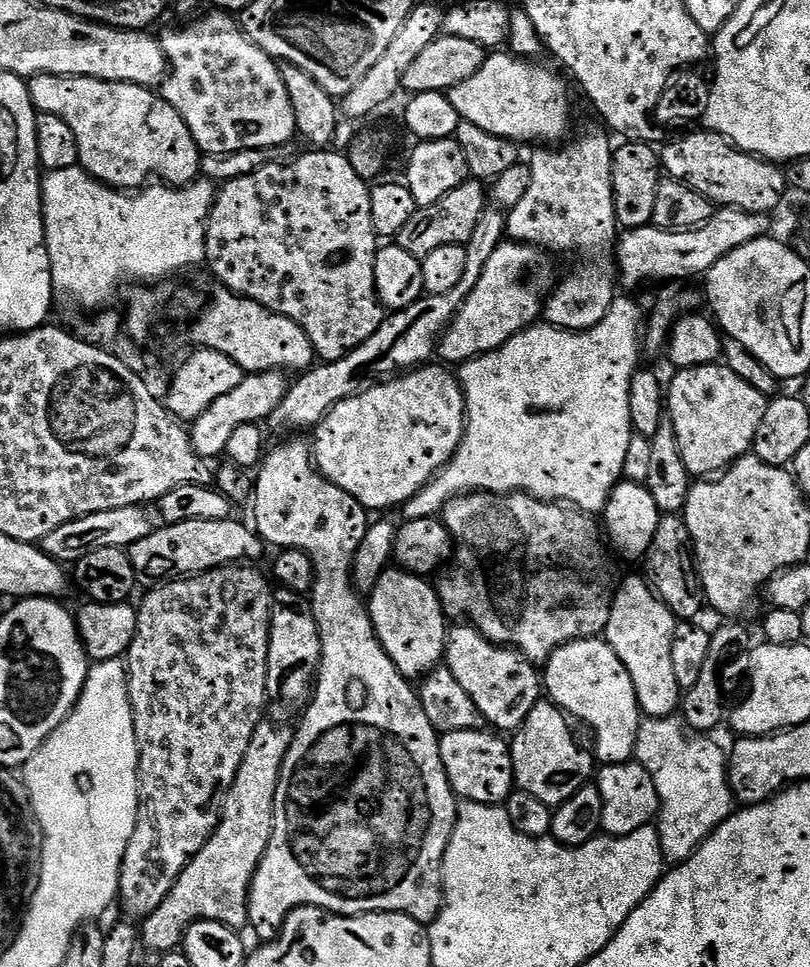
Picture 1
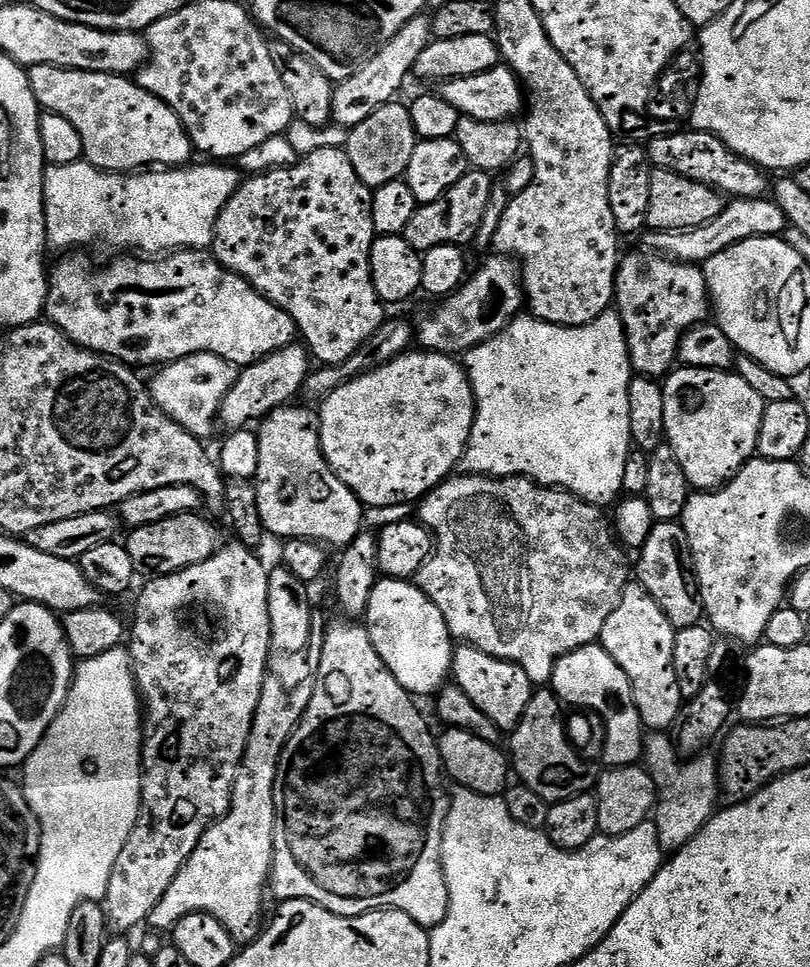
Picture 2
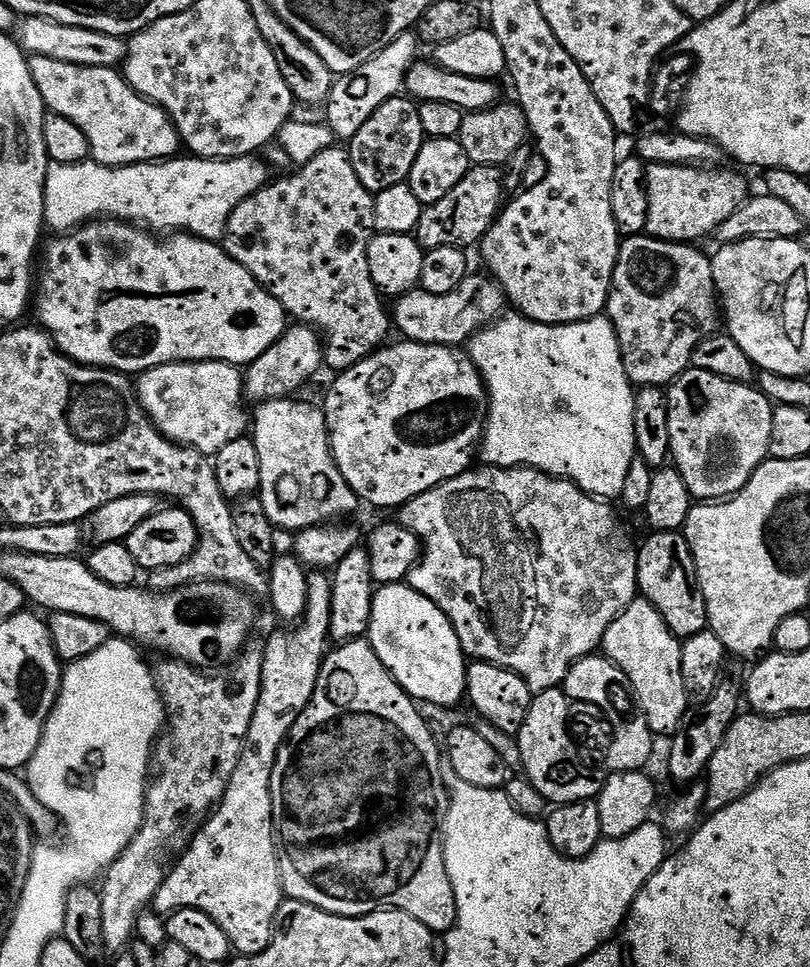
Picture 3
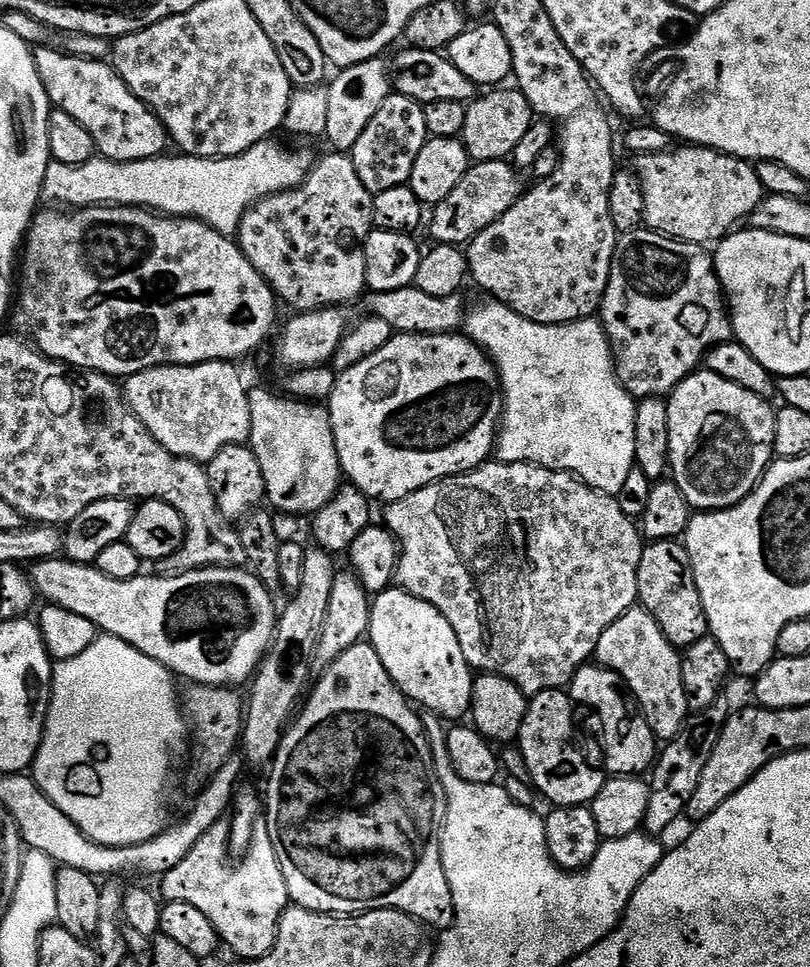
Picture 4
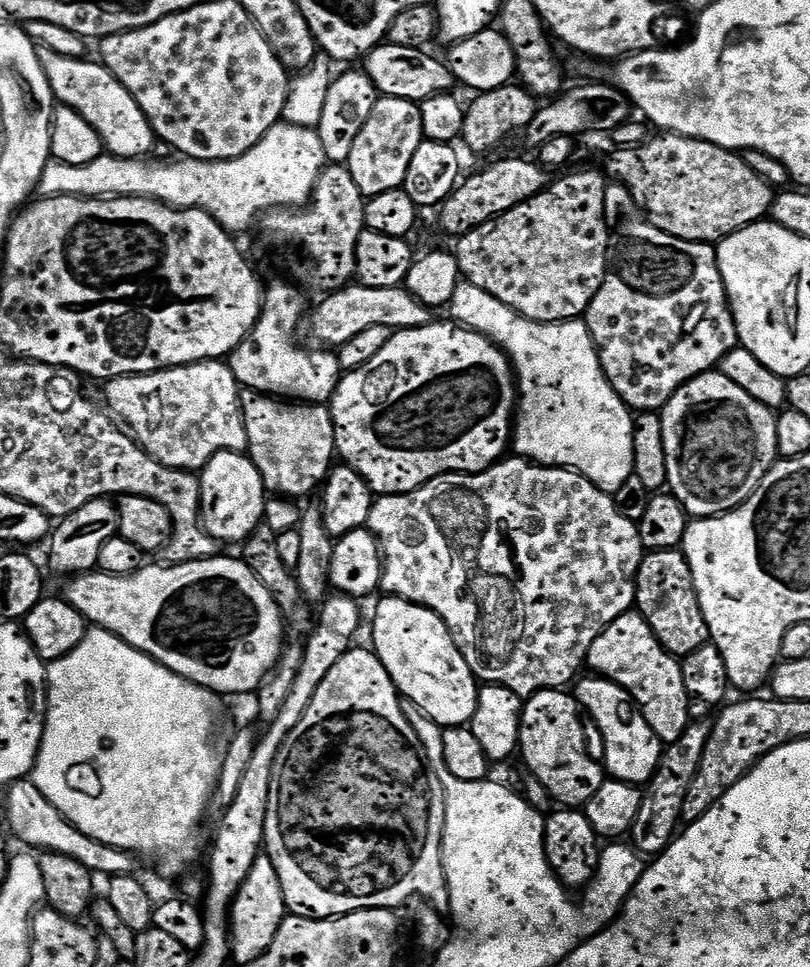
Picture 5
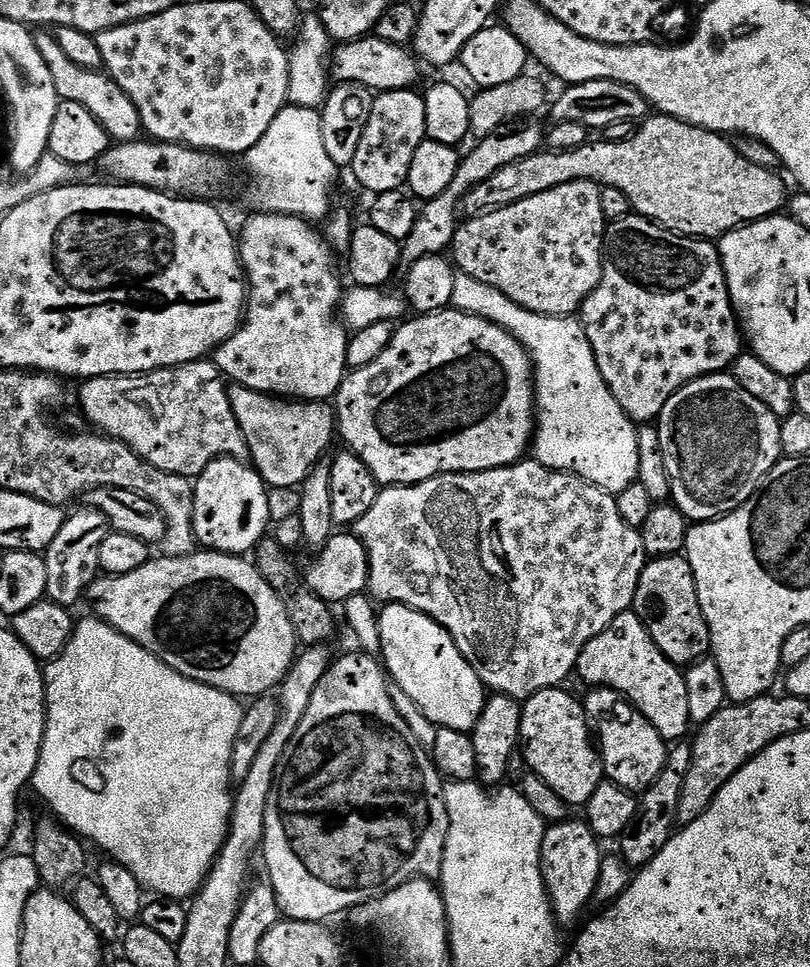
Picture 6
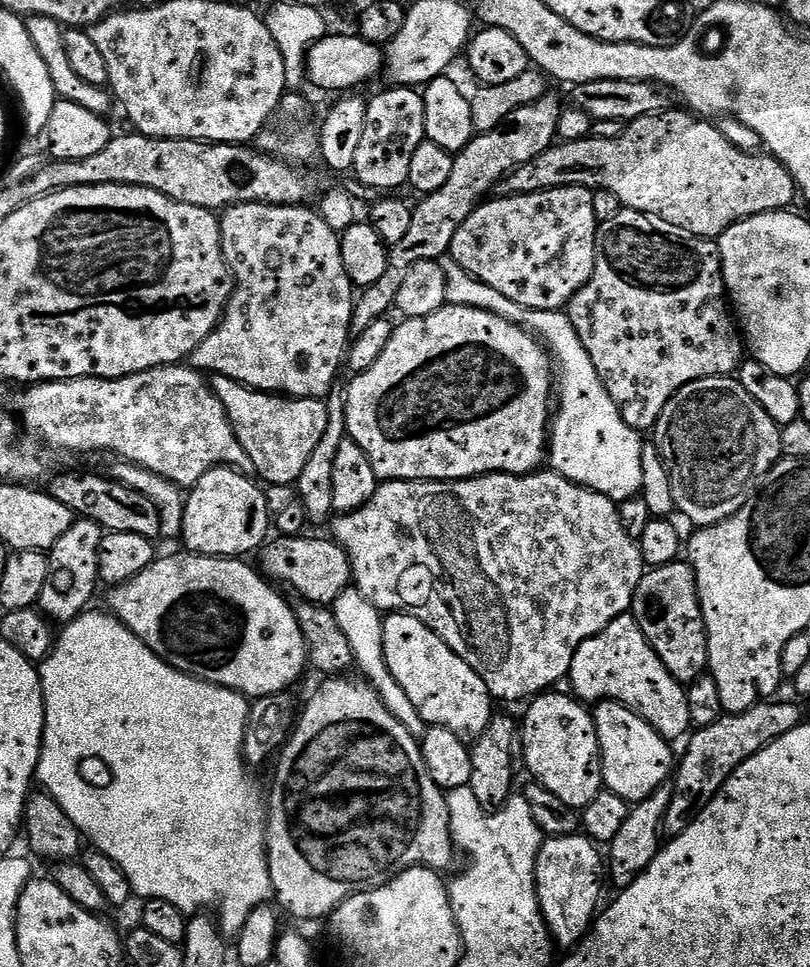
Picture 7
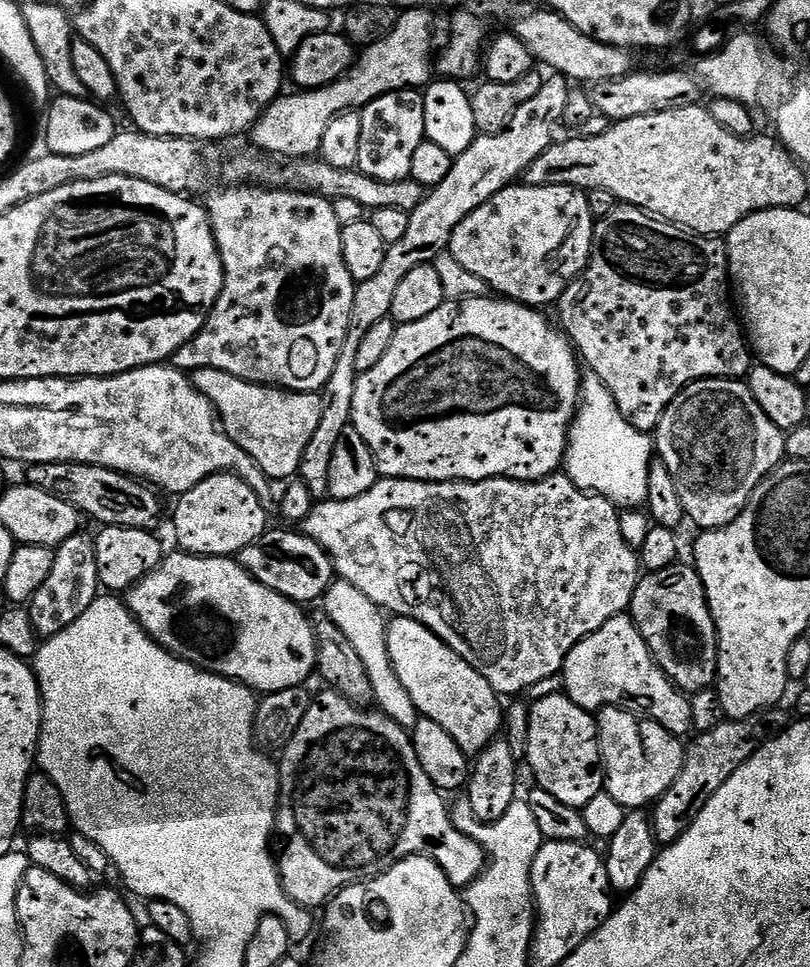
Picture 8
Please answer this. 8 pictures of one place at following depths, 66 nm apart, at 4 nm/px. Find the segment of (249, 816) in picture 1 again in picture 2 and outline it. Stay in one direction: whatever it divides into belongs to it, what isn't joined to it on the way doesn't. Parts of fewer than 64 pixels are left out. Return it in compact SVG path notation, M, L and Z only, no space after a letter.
M275 674L264 677L250 738L232 787L232 805L221 820L208 827L194 854L190 854L174 882L170 882L170 890L162 894L162 902L150 910L146 921L149 929L168 934L186 914L205 912L226 926L237 945L247 946L260 935L260 915L264 912L264 892L266 896L276 841L274 782L286 742L300 725L311 697L311 683L287 688Z

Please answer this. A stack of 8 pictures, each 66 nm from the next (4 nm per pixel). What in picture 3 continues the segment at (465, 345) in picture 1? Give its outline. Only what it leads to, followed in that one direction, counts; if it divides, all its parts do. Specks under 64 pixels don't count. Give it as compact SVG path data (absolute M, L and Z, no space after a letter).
M469 274L462 282L462 286L458 286L458 290L450 290L450 294L430 294L423 288L415 288L413 292L408 292L405 296L399 297L395 301L396 309L393 307L390 312L390 320L396 328L401 332L405 341L414 344L437 344L438 346L446 346L447 348L460 348L467 345L468 339L475 333L480 332L491 324L493 320L499 320L506 312L506 297L500 289L498 281L492 279L487 274Z

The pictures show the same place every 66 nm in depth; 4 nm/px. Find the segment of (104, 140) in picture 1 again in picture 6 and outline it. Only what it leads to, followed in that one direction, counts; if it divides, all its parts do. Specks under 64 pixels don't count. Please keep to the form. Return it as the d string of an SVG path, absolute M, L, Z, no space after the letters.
M37 31L35 37L38 54L42 54L42 62L46 62L50 78L54 78L54 86L61 101L69 100L78 102L78 106L86 106L86 110L90 110L90 114L98 118L98 122L107 130L113 141L135 140L141 135L142 125L138 110L133 104L128 103L128 95L113 82L111 76L103 71L84 72L78 66L74 66L74 62L66 58L62 46L58 46L56 37L51 31Z

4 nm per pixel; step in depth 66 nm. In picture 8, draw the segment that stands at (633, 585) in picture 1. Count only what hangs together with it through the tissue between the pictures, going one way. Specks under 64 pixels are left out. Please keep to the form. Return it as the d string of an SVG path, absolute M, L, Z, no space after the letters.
M631 615L610 618L606 626L582 638L566 658L563 680L563 691L588 712L596 714L601 708L625 708L627 712L662 725L672 736L684 738L692 732L691 699L675 688L656 665Z

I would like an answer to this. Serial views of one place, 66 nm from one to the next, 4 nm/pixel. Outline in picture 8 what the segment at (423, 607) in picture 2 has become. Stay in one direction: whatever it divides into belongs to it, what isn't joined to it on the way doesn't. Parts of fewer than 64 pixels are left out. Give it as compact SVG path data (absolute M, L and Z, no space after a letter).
M396 616L387 621L388 649L394 674L406 686L417 713L425 720L438 722L458 746L469 754L479 754L501 735L506 712L501 697L442 638L438 638L422 622L408 616Z

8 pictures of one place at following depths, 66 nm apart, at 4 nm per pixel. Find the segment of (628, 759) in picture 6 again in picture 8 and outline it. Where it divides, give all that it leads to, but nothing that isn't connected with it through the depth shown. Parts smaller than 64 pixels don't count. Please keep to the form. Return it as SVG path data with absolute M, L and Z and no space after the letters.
M601 708L596 731L600 738L604 786L610 798L615 798L626 810L644 810L672 789L686 755L681 737L672 736L662 725L625 708Z

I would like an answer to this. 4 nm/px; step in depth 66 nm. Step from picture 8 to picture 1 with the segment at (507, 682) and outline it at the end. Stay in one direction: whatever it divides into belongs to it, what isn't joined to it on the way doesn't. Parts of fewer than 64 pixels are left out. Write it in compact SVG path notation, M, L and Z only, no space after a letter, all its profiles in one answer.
M468 492L464 496L456 496L449 500L447 506L444 507L442 519L444 525L450 530L454 545L450 563L438 576L440 579L440 584L438 583L440 605L444 607L445 617L457 616L460 619L457 621L467 622L471 627L480 631L490 643L498 644L502 648L515 648L537 666L547 664L548 659L554 654L554 650L558 650L564 644L575 640L591 640L603 633L610 618L612 597L615 596L618 587L618 575L616 576L615 570L612 569L613 557L602 539L601 525L597 521L595 524L592 521L595 519L589 513L563 502L539 500L525 492Z

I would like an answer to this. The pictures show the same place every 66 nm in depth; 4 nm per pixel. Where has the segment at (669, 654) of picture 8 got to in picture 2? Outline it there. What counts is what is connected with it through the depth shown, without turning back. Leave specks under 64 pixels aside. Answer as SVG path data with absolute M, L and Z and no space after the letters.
M675 520L653 523L650 538L638 549L637 556L640 557L634 560L635 579L648 591L650 598L662 606L662 614L670 618L676 629L694 626L705 619L694 558L683 523Z

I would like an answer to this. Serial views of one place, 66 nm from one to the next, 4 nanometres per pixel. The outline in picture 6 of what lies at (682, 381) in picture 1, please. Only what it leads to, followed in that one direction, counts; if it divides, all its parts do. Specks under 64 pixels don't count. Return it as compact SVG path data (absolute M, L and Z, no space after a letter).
M732 374L700 376L682 386L672 395L670 402L666 402L658 418L658 427L666 470L670 470L670 500L689 522L716 520L738 510L761 491L772 473L772 467L782 459L780 420L766 406L762 406L754 394L746 394Z

